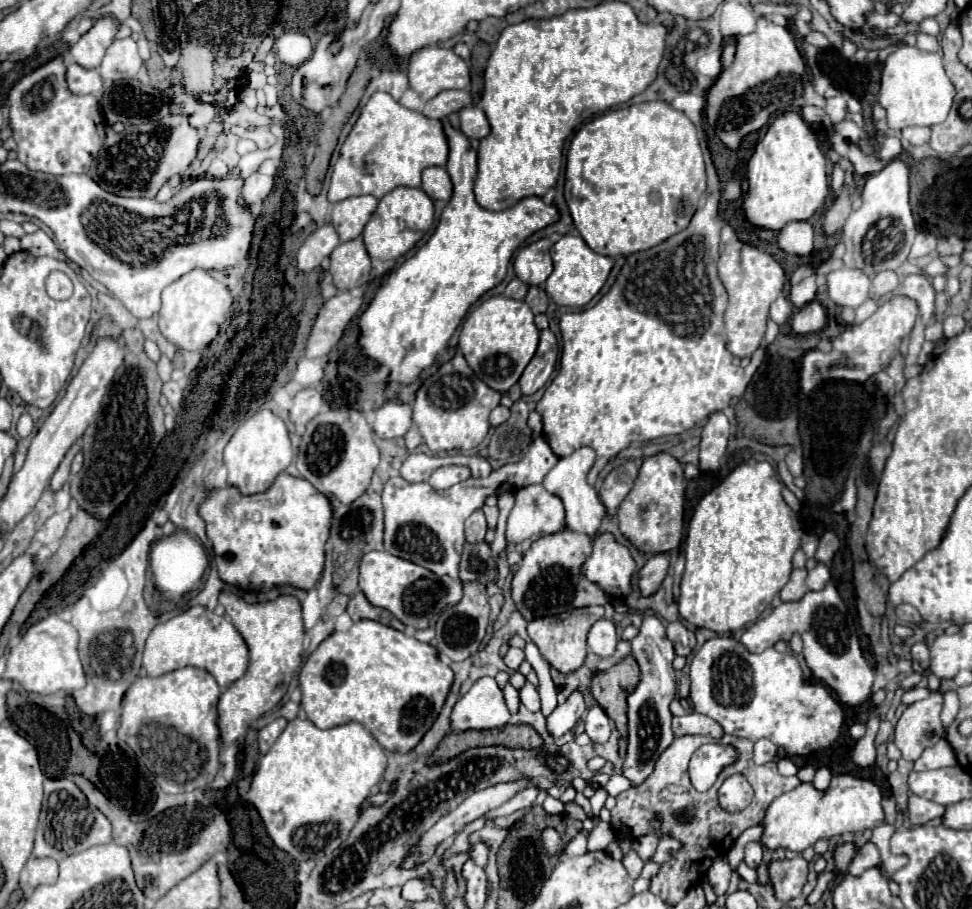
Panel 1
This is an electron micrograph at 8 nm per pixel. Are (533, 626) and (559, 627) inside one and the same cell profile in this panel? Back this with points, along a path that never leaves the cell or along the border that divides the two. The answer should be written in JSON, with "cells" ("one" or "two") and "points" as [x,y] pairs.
{"cells":"one","points":[[546,626]]}

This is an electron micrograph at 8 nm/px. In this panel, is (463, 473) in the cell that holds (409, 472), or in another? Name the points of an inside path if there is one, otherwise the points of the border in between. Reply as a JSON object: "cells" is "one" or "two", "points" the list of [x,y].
{"cells":"two","points":[[428,482],[432,473],[440,467],[448,465],[468,466]]}

